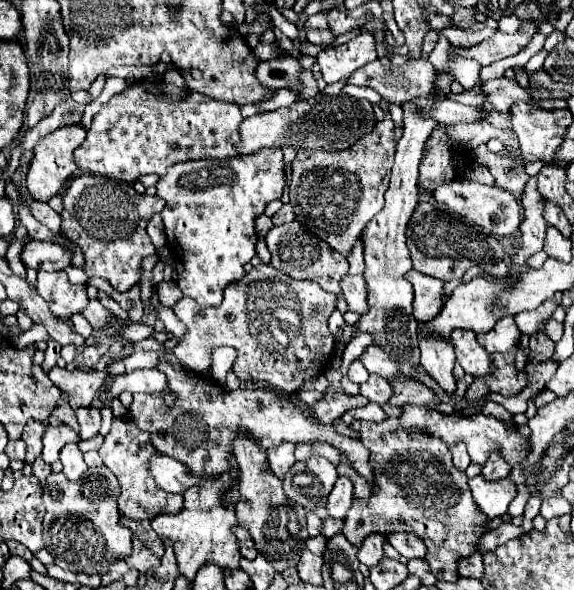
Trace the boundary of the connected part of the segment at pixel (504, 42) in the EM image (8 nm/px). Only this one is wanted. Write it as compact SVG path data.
M523 23L523 31L515 33L515 35L507 35L497 31L491 39L479 43L479 45L471 45L471 47L457 47L451 45L451 57L465 57L465 59L475 59L481 67L487 67L495 61L501 61L505 57L517 55L533 37L535 27L533 23Z

